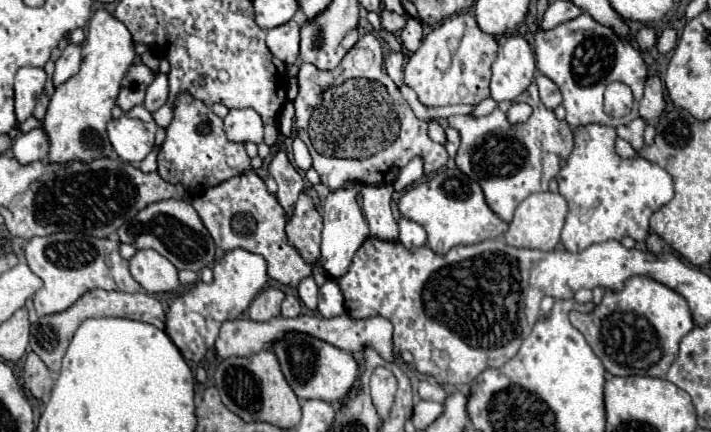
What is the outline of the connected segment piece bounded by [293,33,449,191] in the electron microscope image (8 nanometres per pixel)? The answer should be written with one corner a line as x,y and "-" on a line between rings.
367,33
367,35
363,35
363,37
357,41
357,45
343,57
343,61
341,61
333,71
317,71
317,69
315,69
313,65
309,65
309,63
303,63
303,65
299,67
299,75
297,75
297,77
299,77
299,95
297,95
297,99
293,101
293,105
295,105
295,129
297,129
297,137
299,137
301,141
305,141
305,145
307,145
311,157
313,157
313,167
315,167
315,171
321,175
321,183
327,185
331,191
333,191
333,189
341,189
341,185
347,185
349,181
357,181
357,183
361,183
361,185
389,185
389,183
395,183
397,177
399,177
399,173
401,173
401,169
403,169
413,157
421,157
421,159
423,159
423,167
425,167
425,173
427,173
427,175
437,173
437,171
447,163
447,159
449,159
445,147
429,139
429,135
427,135
427,123
415,117
413,109
411,109
409,103
403,99
403,95
401,95
401,91
397,89
397,85
395,85
395,83
391,81
391,77
385,73
385,69
383,69
383,55
381,55
381,53
383,53
383,49
381,49
379,39
377,39
373,33

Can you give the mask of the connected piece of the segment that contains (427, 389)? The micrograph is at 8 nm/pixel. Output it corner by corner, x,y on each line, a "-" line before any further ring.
425,379
419,383
419,395
423,399
431,399
431,401
439,401
439,403
445,401
445,391
439,385
433,385
433,383
425,381

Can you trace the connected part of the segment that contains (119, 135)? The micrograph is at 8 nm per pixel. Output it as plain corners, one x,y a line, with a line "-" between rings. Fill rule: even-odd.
137,105
131,111
123,113
119,119
111,119
107,123
109,141
117,153
117,157
125,163
141,163
155,145
157,125
151,113

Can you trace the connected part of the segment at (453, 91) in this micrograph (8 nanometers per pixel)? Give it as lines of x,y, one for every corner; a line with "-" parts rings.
471,13
447,17
423,39
421,47
409,57
403,81
427,107
479,105
489,97
491,63
497,59
497,49
497,41
479,29

